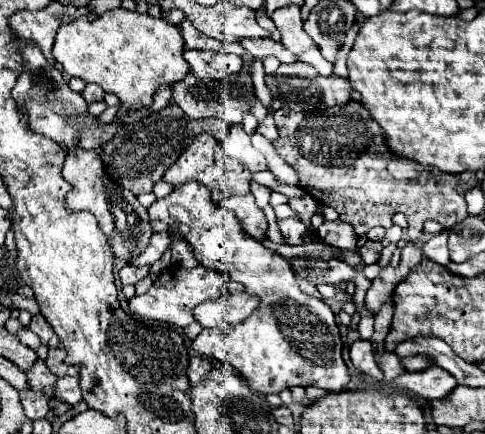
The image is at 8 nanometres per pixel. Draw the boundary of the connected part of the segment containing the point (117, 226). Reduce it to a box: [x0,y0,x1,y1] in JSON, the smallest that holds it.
[63,149,153,263]

